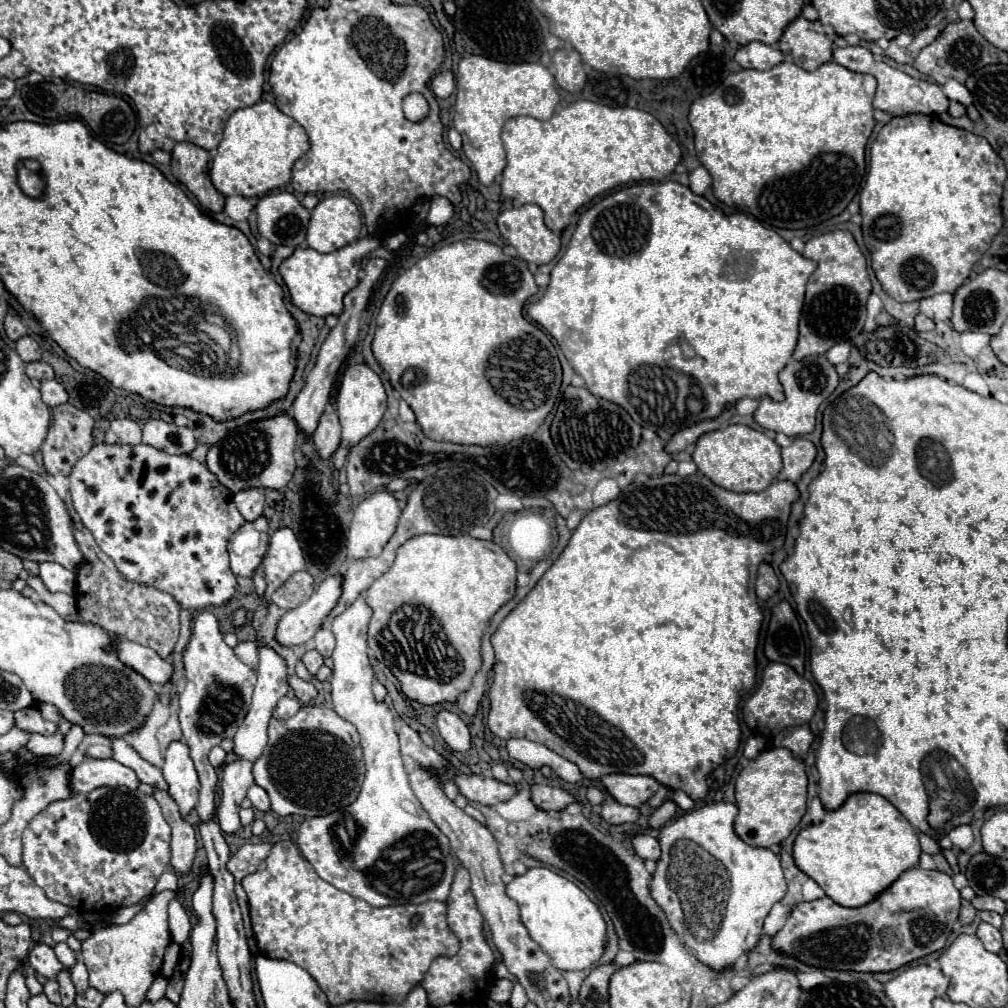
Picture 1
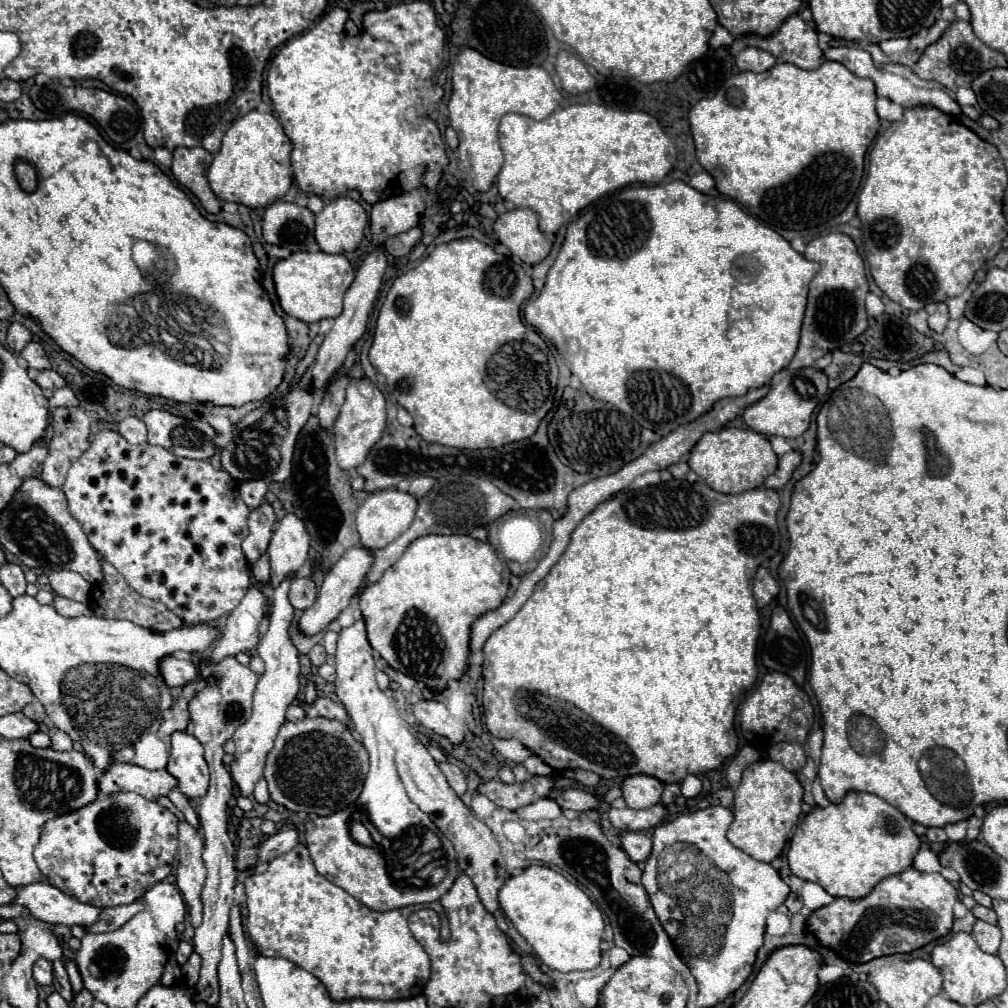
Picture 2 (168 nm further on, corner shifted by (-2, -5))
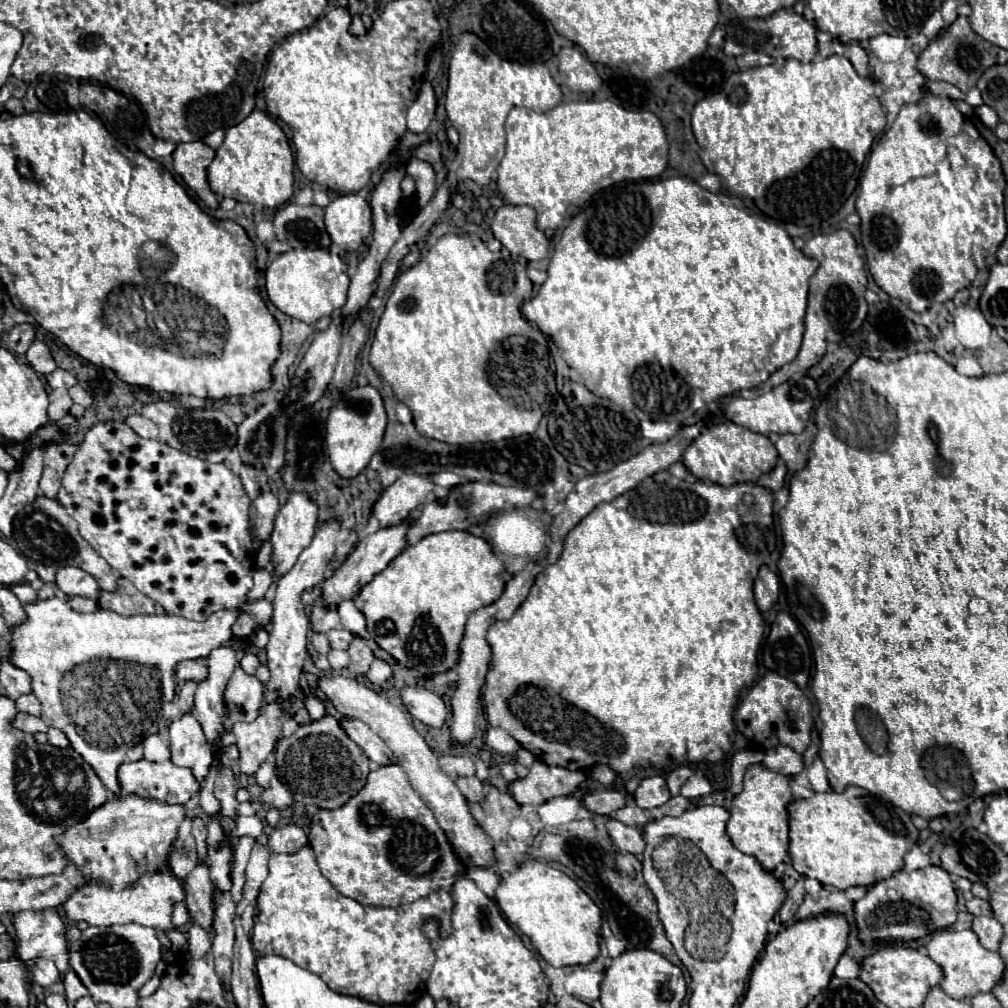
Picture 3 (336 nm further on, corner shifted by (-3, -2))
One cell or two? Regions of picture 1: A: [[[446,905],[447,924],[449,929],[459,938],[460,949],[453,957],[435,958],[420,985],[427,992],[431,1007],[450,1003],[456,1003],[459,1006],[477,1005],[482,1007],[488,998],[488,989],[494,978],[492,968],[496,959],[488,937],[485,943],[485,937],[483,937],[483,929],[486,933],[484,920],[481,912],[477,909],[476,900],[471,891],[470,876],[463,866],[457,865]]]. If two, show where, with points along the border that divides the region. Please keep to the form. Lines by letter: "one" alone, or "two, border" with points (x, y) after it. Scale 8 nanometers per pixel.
A: one

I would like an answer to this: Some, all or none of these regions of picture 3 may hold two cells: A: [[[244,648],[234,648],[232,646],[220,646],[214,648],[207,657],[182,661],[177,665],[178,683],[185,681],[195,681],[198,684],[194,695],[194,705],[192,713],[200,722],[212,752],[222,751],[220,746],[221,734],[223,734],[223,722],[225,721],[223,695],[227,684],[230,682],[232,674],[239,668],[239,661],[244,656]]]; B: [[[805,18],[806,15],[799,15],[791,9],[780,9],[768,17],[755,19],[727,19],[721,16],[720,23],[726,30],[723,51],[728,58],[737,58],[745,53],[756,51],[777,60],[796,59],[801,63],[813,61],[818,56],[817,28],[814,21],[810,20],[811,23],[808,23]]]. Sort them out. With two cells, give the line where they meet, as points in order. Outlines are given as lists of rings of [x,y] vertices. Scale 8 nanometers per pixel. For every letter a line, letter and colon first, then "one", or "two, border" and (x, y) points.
A: two, border (204, 658), (206, 675), (197, 683)
B: one

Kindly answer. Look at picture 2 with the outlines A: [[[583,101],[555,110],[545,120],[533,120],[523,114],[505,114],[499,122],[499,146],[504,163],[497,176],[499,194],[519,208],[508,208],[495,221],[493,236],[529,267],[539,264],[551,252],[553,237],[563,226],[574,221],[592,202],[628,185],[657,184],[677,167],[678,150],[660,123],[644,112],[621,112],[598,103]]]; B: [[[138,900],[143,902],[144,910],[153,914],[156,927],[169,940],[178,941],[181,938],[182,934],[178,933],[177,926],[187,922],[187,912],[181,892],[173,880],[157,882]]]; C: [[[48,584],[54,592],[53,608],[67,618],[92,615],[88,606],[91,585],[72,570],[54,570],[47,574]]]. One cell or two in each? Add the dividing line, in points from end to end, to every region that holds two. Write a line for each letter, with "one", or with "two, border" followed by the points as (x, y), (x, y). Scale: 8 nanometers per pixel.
A: two, border (519, 208), (530, 207), (537, 214), (539, 227), (551, 236)
B: one
C: two, border (54, 595), (64, 595), (87, 603)

